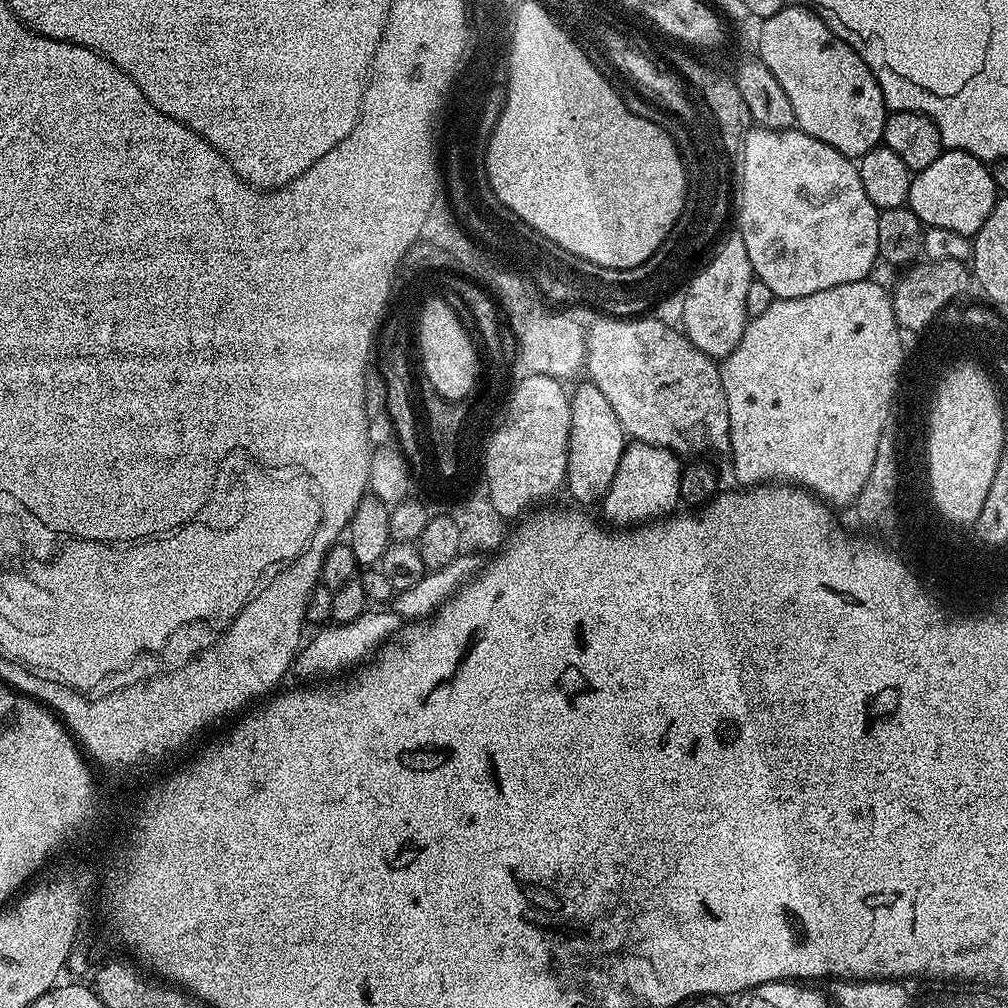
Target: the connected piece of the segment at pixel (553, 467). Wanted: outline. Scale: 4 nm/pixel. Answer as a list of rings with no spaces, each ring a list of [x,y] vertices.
[[[555,376],[533,377],[530,380],[525,380],[524,384],[521,384],[520,390],[516,392],[515,400],[512,401],[511,415],[508,416],[507,425],[503,431],[499,432],[499,435],[495,439],[492,439],[491,448],[488,448],[488,481],[491,484],[492,498],[495,500],[496,508],[499,508],[500,512],[505,515],[518,515],[520,509],[527,508],[529,511],[533,511],[537,506],[548,500],[556,491],[565,487],[568,479],[568,443],[570,442],[570,396],[564,388],[559,379]]]

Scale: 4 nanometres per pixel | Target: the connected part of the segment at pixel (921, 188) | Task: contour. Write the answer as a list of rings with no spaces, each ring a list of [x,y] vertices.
[[[945,150],[940,153],[938,158],[934,158],[934,162],[930,162],[930,166],[926,166],[911,177],[906,204],[912,209],[912,213],[920,219],[921,224],[930,228],[954,230],[954,234],[962,234],[972,238],[982,226],[982,222],[986,222],[986,218],[990,218],[990,210],[994,210],[997,199],[998,193],[992,181],[992,173],[985,161],[970,155],[969,152]]]

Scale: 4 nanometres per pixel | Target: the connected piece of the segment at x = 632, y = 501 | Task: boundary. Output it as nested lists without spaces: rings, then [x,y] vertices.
[[[629,443],[618,462],[618,474],[614,474],[614,482],[610,482],[610,490],[602,501],[604,516],[609,520],[607,523],[617,529],[627,530],[633,526],[644,526],[649,522],[659,521],[675,513],[676,504],[681,503],[681,471],[682,460],[677,453],[660,446]]]

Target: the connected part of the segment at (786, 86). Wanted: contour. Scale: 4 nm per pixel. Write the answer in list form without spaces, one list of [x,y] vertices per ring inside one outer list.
[[[785,6],[778,14],[763,20],[759,45],[763,49],[765,65],[778,78],[779,85],[790,98],[796,119],[795,127],[799,131],[826,142],[826,146],[834,146],[834,150],[849,158],[861,158],[883,141],[886,105],[876,76],[870,66],[866,66],[864,59],[845,40],[838,38],[834,30],[830,30],[823,16],[808,6]]]

